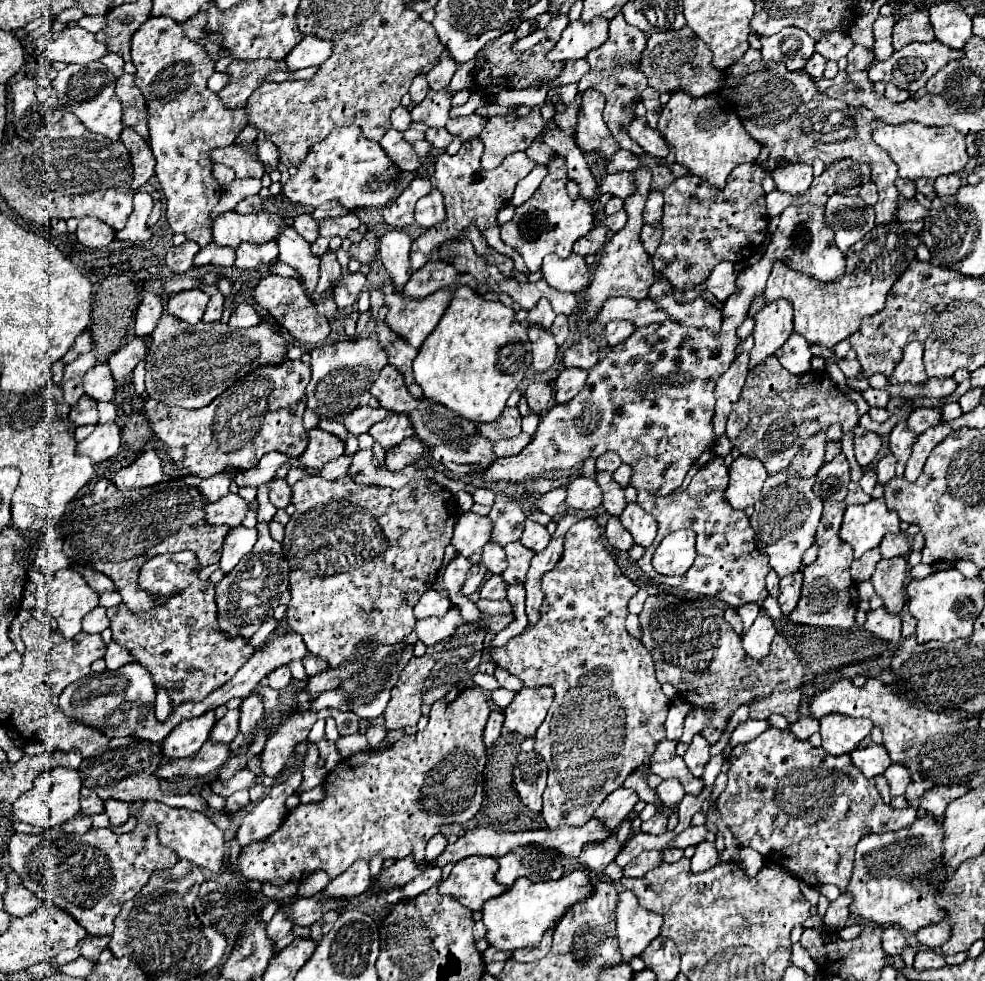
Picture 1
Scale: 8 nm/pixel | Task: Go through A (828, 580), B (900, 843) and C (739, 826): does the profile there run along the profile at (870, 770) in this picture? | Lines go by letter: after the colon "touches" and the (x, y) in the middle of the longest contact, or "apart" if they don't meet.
A: apart
B: apart
C: touches (858, 768)

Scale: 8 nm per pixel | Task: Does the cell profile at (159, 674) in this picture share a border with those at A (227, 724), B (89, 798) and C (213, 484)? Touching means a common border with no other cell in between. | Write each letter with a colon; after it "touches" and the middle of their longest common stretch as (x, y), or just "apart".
A: apart
B: apart
C: apart

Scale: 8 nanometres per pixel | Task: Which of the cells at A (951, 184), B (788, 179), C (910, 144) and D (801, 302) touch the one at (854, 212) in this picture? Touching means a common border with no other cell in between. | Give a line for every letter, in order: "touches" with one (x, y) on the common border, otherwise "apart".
A: apart
B: apart
C: apart
D: touches (858, 240)

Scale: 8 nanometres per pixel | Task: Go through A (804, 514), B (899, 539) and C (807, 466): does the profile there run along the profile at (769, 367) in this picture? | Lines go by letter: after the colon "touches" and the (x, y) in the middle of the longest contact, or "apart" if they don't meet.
A: touches (778, 471)
B: apart
C: touches (802, 446)

